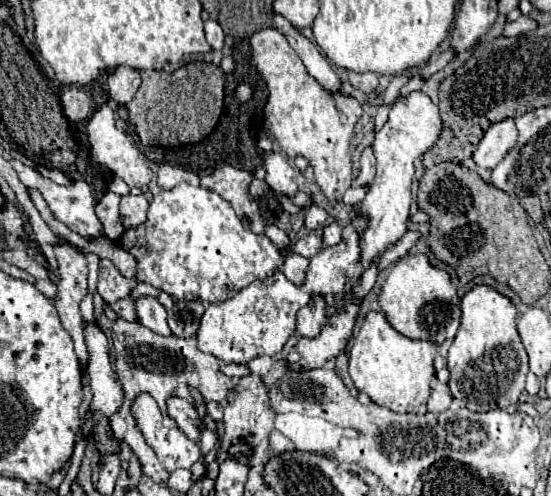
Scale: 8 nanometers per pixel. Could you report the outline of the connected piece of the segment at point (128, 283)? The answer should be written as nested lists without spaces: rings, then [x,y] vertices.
[[[110,259],[100,261],[100,275],[98,275],[98,293],[102,299],[110,305],[116,303],[118,299],[124,299],[130,295],[130,291],[136,287],[136,277],[126,279],[116,265]]]

